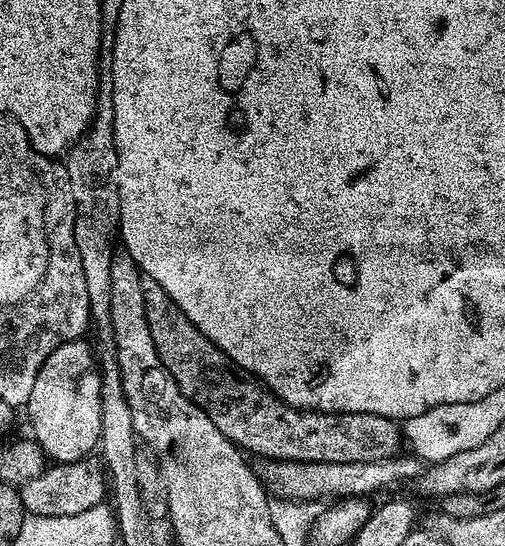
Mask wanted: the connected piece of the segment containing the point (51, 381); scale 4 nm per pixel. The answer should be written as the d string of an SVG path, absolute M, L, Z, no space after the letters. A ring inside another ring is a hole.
M76 338L54 348L54 352L46 356L46 364L38 368L38 377L34 379L26 413L32 425L31 437L53 463L87 459L91 455L88 453L99 447L102 428L100 368L91 341Z

